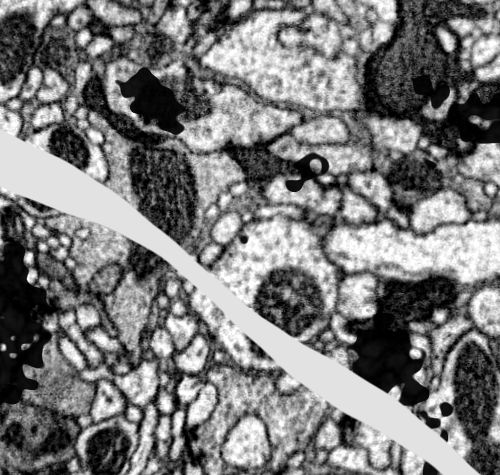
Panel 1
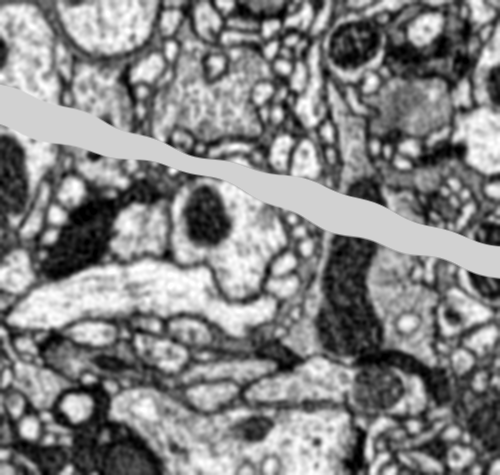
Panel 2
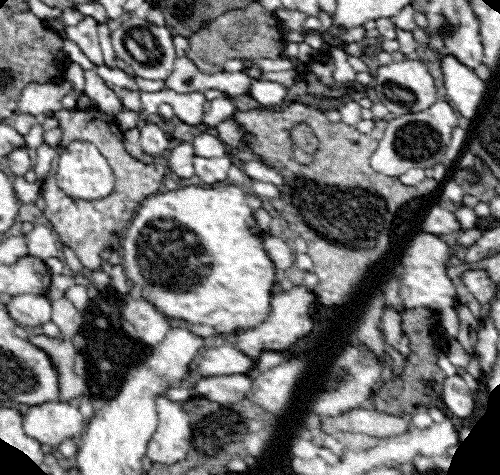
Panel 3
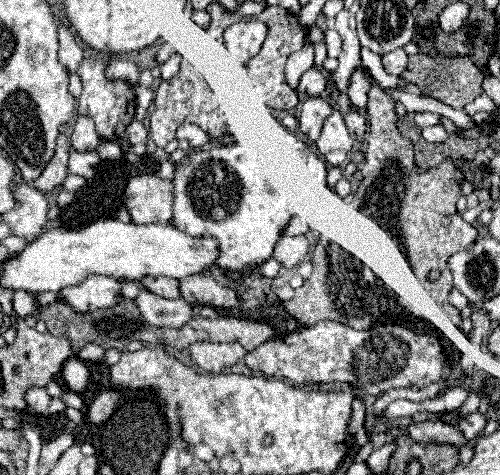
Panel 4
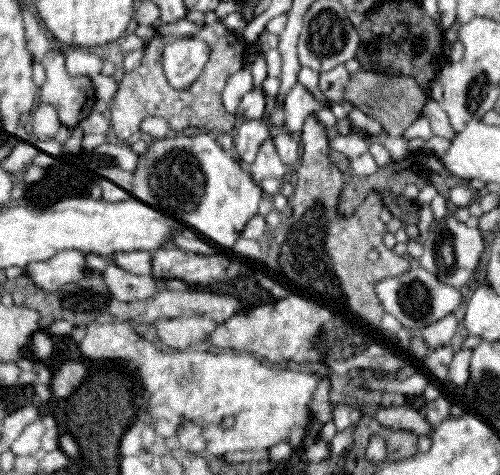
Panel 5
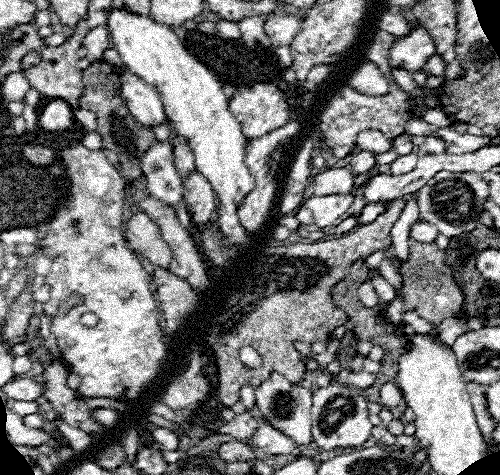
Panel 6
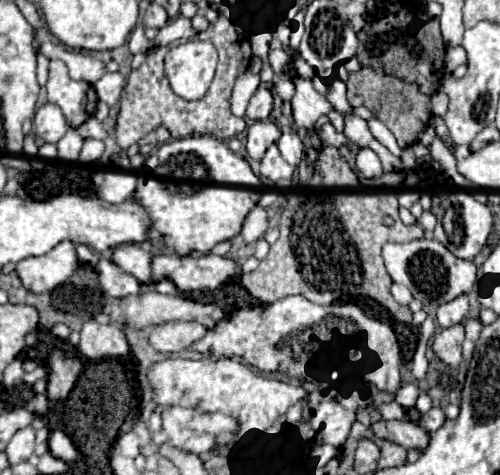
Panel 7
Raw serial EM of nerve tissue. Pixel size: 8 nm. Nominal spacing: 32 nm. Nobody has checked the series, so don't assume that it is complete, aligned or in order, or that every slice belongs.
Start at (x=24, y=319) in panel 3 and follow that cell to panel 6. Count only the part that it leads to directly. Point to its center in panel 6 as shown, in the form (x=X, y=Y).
(x=281, y=30)

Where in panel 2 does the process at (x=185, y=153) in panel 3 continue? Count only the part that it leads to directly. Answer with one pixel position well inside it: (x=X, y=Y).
(x=279, y=154)

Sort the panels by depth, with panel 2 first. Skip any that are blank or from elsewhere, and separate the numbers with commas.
2, 6, 4, 5, 1, 7, 3

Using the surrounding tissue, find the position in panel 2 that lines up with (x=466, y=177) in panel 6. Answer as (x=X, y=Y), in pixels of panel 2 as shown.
(x=336, y=23)

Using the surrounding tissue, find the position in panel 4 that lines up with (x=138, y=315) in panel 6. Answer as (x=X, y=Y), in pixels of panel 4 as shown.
(x=279, y=398)

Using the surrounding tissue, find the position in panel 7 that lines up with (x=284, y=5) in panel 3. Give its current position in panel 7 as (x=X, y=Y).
(x=446, y=119)

